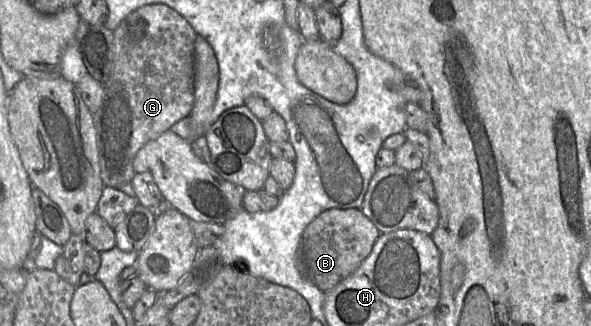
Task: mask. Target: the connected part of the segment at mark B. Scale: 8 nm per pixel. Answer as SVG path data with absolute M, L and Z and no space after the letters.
M329 209L305 228L300 247L302 270L314 285L326 293L350 276L370 254L381 232L361 209Z

